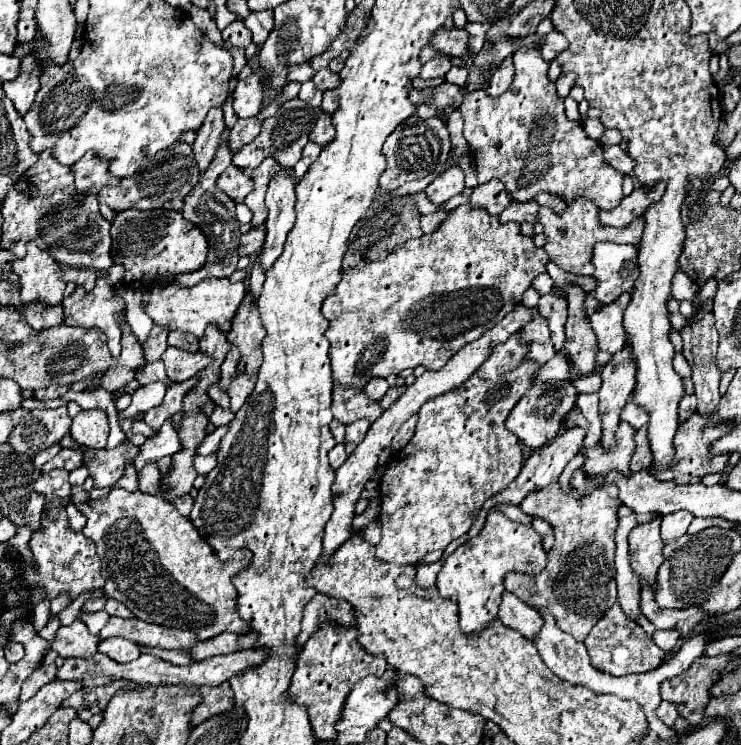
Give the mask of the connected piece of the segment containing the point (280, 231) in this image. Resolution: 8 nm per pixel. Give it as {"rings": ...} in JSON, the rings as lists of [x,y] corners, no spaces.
{"rings":[[[274,176],[268,186],[266,194],[266,208],[268,208],[268,220],[266,220],[266,242],[262,250],[262,266],[268,270],[276,258],[284,250],[284,242],[288,232],[292,230],[296,222],[296,192],[294,182],[290,176]]]}

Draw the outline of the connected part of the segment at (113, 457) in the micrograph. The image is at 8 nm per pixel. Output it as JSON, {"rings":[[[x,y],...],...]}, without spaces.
{"rings":[[[130,444],[130,448],[104,448],[104,450],[88,450],[84,454],[84,466],[88,468],[90,476],[94,476],[94,484],[98,488],[110,488],[124,472],[126,460],[136,458],[138,448]]]}

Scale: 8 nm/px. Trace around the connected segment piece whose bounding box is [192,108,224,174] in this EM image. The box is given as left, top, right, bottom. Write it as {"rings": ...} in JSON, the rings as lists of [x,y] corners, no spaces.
{"rings":[[[222,108],[210,110],[208,118],[204,120],[202,130],[196,132],[196,142],[192,144],[194,150],[194,160],[198,164],[200,174],[206,172],[206,168],[210,166],[210,162],[214,160],[214,154],[220,146],[220,138],[224,132],[224,116],[222,116]]]}

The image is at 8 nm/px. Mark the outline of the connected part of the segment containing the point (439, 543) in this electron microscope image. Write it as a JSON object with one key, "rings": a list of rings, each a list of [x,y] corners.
{"rings":[[[514,332],[464,384],[424,402],[416,434],[380,480],[382,540],[376,558],[398,566],[416,564],[428,552],[446,548],[470,530],[482,504],[518,476],[522,446],[518,436],[506,430],[504,420],[542,368],[540,362],[526,358],[528,346]]]}

